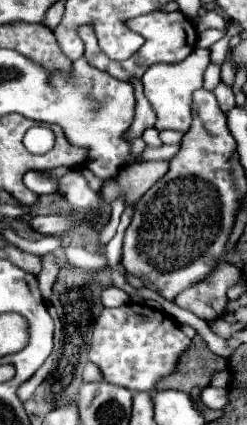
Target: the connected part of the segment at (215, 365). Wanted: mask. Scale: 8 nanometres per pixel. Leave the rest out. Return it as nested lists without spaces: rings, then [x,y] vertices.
[[[196,335],[194,347],[190,347],[190,351],[182,357],[176,375],[170,375],[164,381],[160,381],[156,389],[160,391],[178,389],[184,393],[192,393],[196,389],[204,389],[206,385],[210,385],[212,375],[218,371],[226,371],[228,367],[230,367],[230,361],[214,355],[206,347],[202,337]]]

